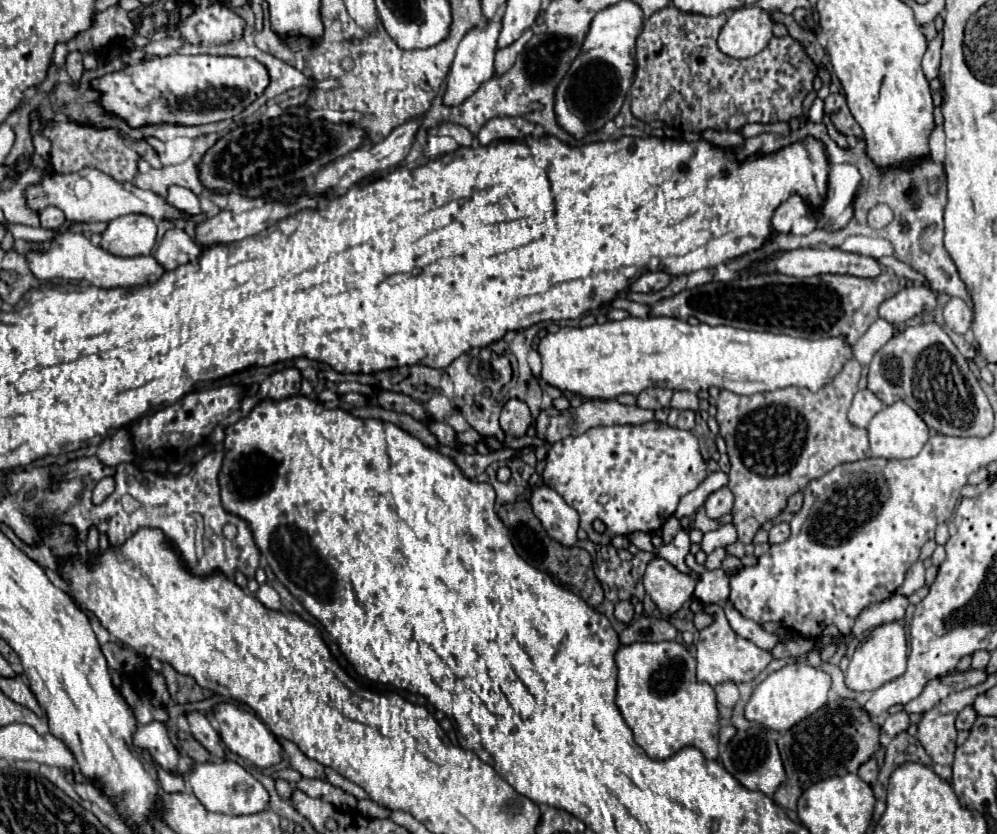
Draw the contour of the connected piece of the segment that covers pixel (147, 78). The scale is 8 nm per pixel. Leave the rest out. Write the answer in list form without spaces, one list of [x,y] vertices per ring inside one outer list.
[[[212,54],[154,56],[142,64],[126,66],[120,72],[94,80],[94,88],[102,92],[100,104],[134,128],[162,122],[194,126],[234,118],[258,100],[268,84],[270,74],[256,58]]]

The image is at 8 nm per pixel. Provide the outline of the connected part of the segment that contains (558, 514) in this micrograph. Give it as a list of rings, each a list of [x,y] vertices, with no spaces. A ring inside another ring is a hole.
[[[536,486],[530,494],[530,504],[538,520],[542,522],[544,530],[564,546],[576,544],[576,532],[578,532],[578,512],[564,502],[564,498],[548,488],[548,486]]]

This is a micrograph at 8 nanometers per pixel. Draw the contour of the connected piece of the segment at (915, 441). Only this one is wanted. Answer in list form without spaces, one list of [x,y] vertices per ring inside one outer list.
[[[896,402],[892,406],[884,406],[868,426],[870,436],[870,456],[872,458],[886,458],[886,460],[906,460],[920,454],[924,442],[928,440],[928,426],[908,404]]]

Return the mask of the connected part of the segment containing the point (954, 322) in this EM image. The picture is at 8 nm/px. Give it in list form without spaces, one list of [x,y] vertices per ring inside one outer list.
[[[954,296],[944,306],[944,320],[958,334],[964,334],[972,326],[972,316],[974,316],[972,308],[962,298]]]

